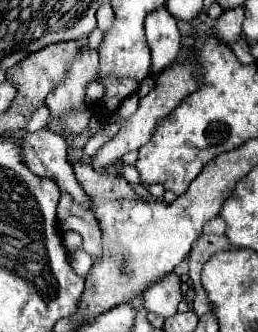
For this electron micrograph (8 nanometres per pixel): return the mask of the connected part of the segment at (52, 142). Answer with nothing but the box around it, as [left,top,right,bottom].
[21,128,93,210]

